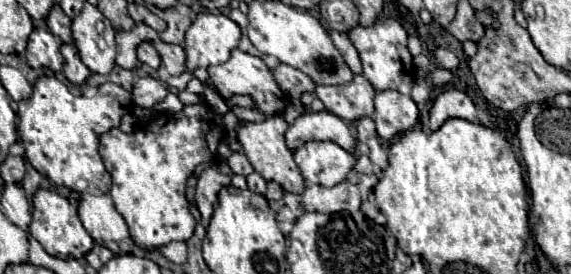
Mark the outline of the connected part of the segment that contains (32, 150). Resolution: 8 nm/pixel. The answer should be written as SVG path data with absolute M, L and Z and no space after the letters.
M39 77L33 85L33 95L19 101L19 135L25 145L25 157L55 185L73 191L87 191L105 195L111 189L111 175L107 173L99 155L99 135L93 131L109 131L119 127L121 115L127 113L131 93L115 83L99 85L95 97L73 95L65 83L55 77Z

